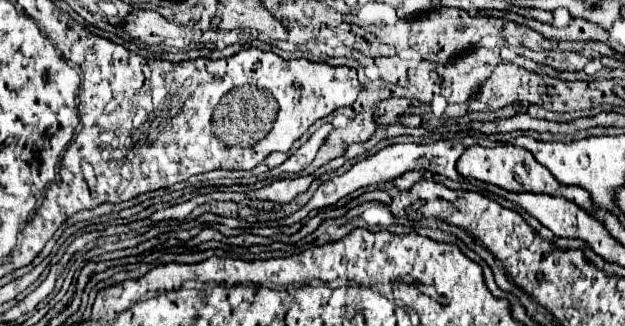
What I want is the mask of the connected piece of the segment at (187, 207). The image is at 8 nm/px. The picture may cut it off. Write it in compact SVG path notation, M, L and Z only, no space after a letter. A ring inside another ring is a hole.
M193 198L187 202L181 203L179 205L173 205L168 207L163 211L163 219L183 219L195 209L195 203L193 203Z

